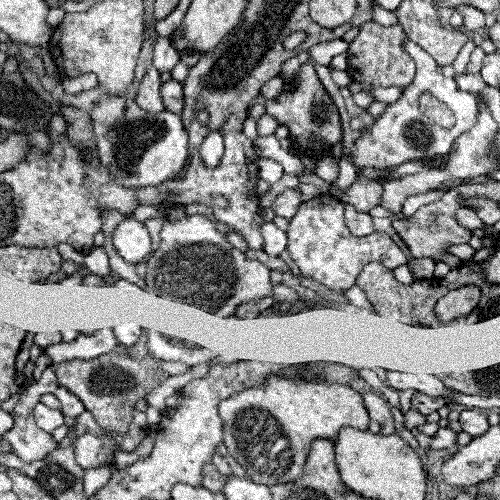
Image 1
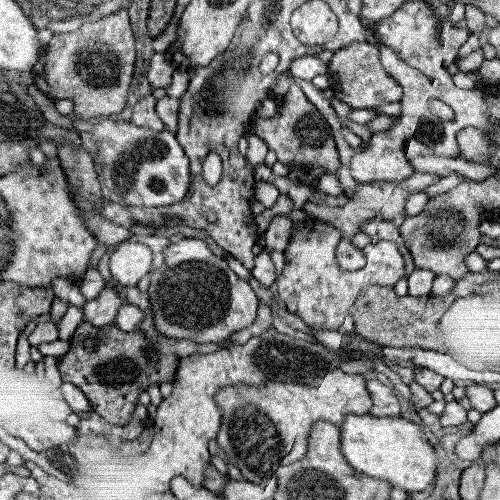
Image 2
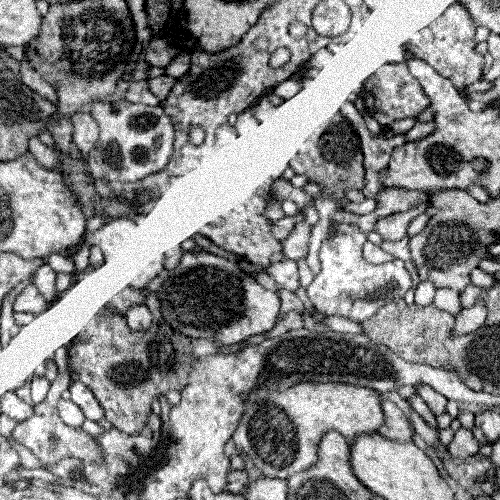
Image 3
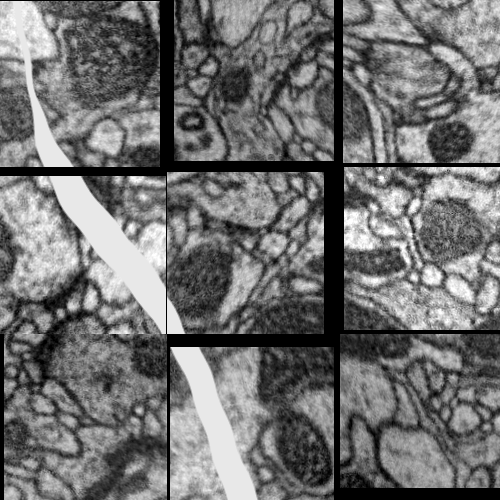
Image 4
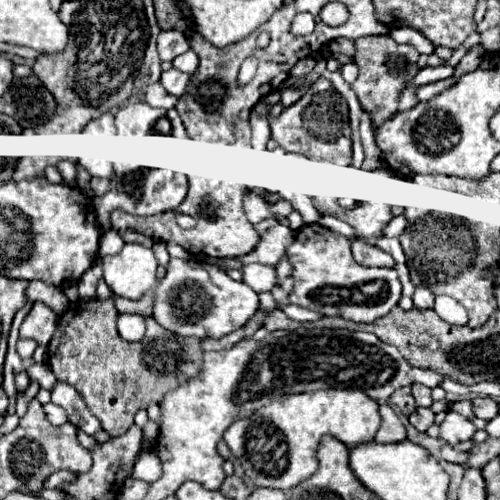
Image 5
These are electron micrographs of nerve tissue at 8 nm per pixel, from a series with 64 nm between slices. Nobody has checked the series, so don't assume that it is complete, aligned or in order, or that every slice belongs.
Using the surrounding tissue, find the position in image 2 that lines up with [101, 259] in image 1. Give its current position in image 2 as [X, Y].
[96, 286]

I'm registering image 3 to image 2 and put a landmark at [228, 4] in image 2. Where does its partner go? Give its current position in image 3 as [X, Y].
[239, 0]

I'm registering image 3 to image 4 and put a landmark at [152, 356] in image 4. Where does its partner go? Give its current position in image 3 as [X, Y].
[166, 349]

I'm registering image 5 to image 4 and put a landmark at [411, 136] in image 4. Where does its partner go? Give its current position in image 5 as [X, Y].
[389, 129]

